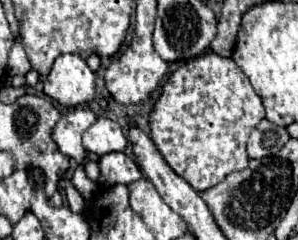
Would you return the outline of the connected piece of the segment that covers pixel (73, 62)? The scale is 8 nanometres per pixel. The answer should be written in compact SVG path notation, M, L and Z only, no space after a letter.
M58 55L44 81L44 93L64 107L76 107L94 99L94 79L96 75L80 55Z

